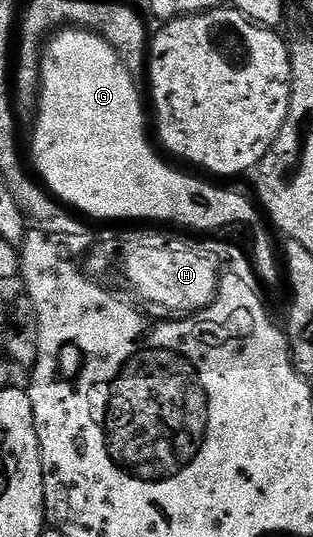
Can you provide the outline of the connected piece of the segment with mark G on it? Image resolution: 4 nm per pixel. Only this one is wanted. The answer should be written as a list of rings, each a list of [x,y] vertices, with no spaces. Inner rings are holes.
[[[64,27],[56,31],[54,35],[46,41],[41,52],[39,61],[39,107],[33,116],[35,129],[31,132],[31,156],[35,159],[34,171],[39,171],[38,179],[64,205],[72,204],[79,212],[84,212],[87,216],[96,216],[99,220],[168,220],[171,224],[184,224],[187,228],[200,228],[200,233],[207,234],[210,228],[227,228],[230,224],[255,224],[259,220],[260,213],[256,205],[246,200],[243,196],[238,196],[235,192],[230,192],[227,188],[214,188],[211,184],[206,184],[203,180],[194,180],[191,176],[186,176],[183,172],[178,172],[175,168],[163,164],[163,160],[151,149],[151,144],[147,141],[147,120],[143,117],[143,100],[141,90],[133,82],[129,70],[121,62],[118,48],[114,48],[109,41],[98,36],[96,32],[88,32],[82,28]]]

